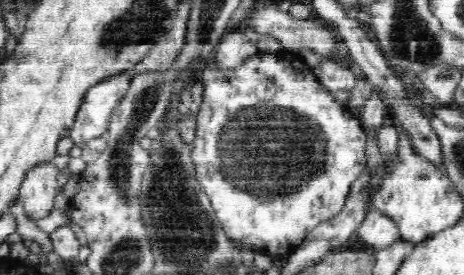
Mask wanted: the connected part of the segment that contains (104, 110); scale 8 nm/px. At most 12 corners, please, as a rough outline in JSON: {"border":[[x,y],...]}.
{"border":[[131,71],[91,87],[68,137],[76,151],[107,133]]}

